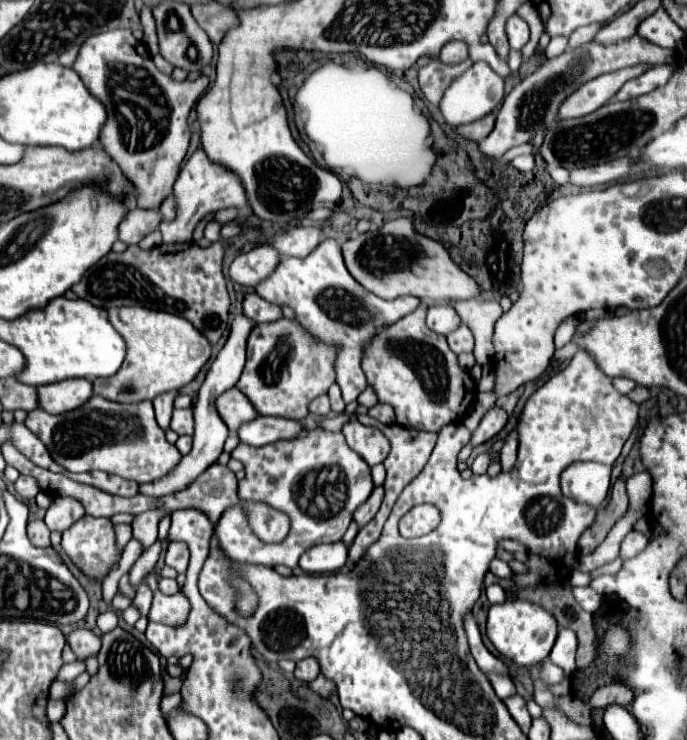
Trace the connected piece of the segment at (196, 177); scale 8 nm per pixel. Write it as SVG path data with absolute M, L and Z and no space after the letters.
M197 148L189 156L185 166L181 168L173 194L177 196L177 218L173 222L161 222L161 226L159 226L159 230L163 234L163 242L167 242L167 244L189 242L197 222L209 212L217 212L227 206L247 208L247 196L245 196L245 188L243 188L239 176L235 176L229 168L219 168L219 164L209 160L201 148Z

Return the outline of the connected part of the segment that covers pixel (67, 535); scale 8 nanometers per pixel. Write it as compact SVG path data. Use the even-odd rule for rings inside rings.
M83 516L63 532L63 550L91 578L105 578L119 558L109 518Z

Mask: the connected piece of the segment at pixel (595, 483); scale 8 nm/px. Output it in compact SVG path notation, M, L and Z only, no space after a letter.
M573 462L561 474L561 490L575 502L601 508L609 492L611 466L599 462Z

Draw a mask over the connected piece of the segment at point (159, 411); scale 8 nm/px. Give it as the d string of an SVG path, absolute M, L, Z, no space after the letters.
M171 390L171 392L165 392L161 396L155 396L153 398L153 406L155 406L155 416L157 416L157 422L163 430L169 430L169 420L171 420L171 412L173 412L173 400L177 398L179 390Z

